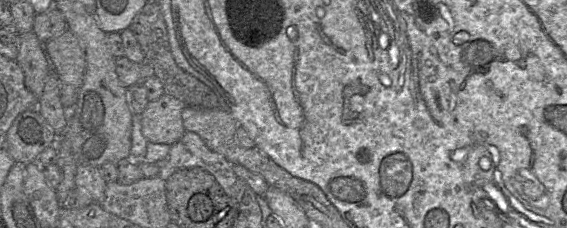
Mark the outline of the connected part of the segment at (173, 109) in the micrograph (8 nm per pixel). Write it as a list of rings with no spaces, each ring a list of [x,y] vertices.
[[[163,94],[148,102],[140,115],[142,133],[150,143],[173,145],[185,133],[182,111],[186,105],[180,100]]]

